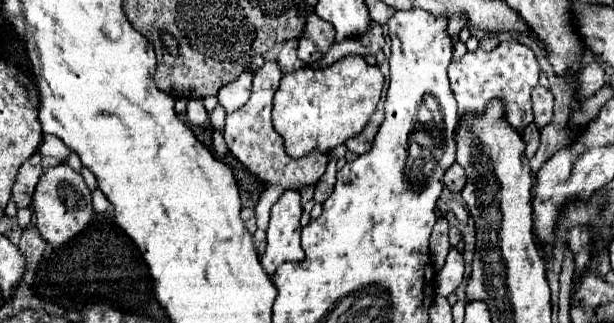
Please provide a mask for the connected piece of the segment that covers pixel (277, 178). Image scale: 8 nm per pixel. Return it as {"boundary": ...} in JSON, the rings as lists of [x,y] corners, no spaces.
{"boundary":[[[266,61],[260,69],[256,69],[254,75],[254,89],[246,105],[236,109],[234,113],[226,115],[226,127],[224,127],[224,139],[230,149],[230,153],[242,161],[242,165],[266,181],[266,191],[262,193],[258,205],[256,205],[256,225],[258,229],[268,229],[268,213],[272,205],[280,199],[280,195],[286,189],[301,189],[304,185],[315,185],[316,181],[324,175],[328,157],[324,153],[310,153],[310,157],[292,159],[282,143],[282,137],[272,127],[270,111],[272,111],[272,97],[278,89],[278,83],[282,79],[280,67],[274,61]]]}

